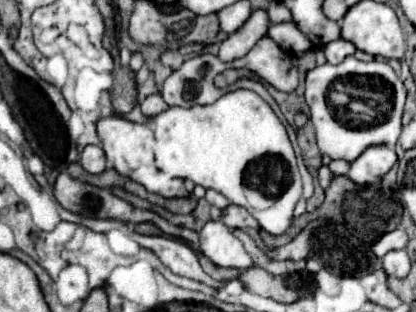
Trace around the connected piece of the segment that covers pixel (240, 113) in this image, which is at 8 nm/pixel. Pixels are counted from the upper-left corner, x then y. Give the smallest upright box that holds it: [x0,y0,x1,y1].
[150,90,302,234]

